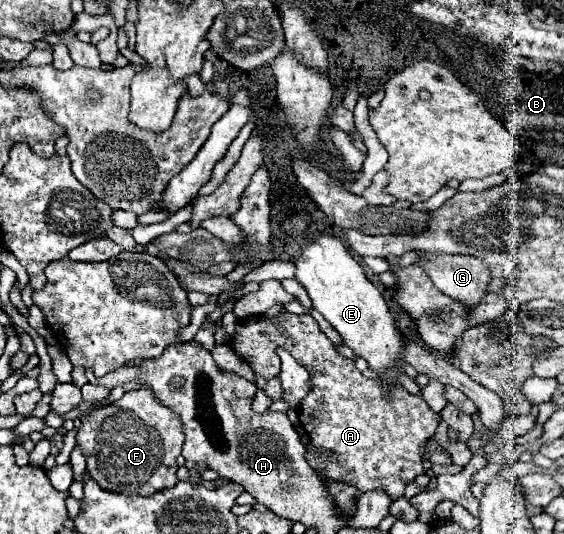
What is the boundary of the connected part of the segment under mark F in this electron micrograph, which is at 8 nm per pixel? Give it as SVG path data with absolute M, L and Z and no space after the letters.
M143 386L139 390L125 392L121 400L93 410L89 416L83 418L83 424L77 434L77 442L81 444L83 456L87 458L87 472L95 478L95 482L111 492L123 492L123 494L139 494L139 496L151 496L157 490L173 488L177 484L177 456L181 454L185 434L183 434L183 422L181 418L167 406L163 406L151 388Z

